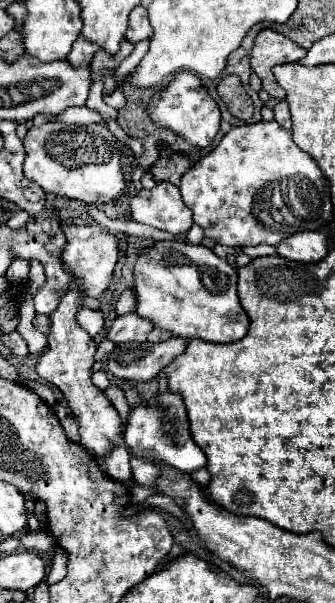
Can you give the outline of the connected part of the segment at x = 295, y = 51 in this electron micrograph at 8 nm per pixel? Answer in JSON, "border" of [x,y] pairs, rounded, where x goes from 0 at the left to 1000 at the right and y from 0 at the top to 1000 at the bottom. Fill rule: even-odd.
{"border":[[[776,50],[764,66],[758,66],[758,80],[752,80],[752,116],[776,126],[788,149],[824,163],[824,166],[848,166],[854,153],[836,146],[836,139],[824,136],[812,113],[830,106],[860,106],[860,103],[890,103],[896,96],[913,93],[913,83],[896,80],[890,73],[878,73],[872,66],[860,66],[854,60],[818,53],[818,50]]]}

